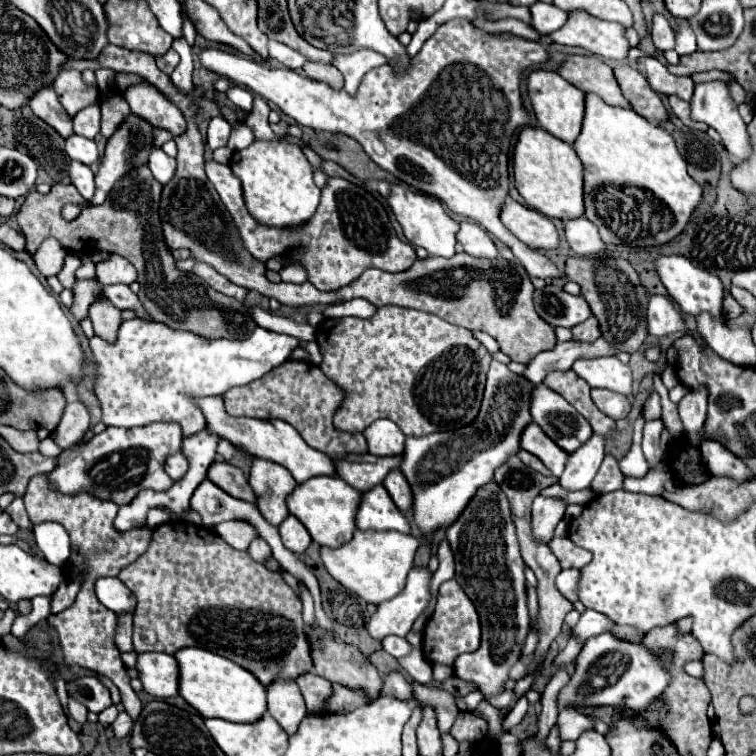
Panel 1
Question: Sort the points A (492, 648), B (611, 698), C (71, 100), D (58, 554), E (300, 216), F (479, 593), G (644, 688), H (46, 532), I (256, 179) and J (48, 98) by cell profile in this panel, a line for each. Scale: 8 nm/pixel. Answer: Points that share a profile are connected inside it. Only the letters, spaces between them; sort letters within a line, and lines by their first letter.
A F
B G
C
D H
E I
J

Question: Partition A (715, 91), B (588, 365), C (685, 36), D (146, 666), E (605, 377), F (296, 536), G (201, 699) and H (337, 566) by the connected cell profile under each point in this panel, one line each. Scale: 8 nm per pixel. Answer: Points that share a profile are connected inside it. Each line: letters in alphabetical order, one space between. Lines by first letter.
A
B E
C
D
F
G
H

